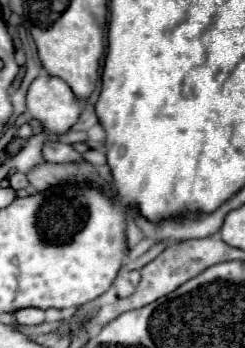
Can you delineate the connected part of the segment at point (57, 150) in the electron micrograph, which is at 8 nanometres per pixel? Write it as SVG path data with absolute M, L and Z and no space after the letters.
M45 141L43 143L43 159L51 161L51 163L67 163L67 161L81 161L83 157L67 143Z

